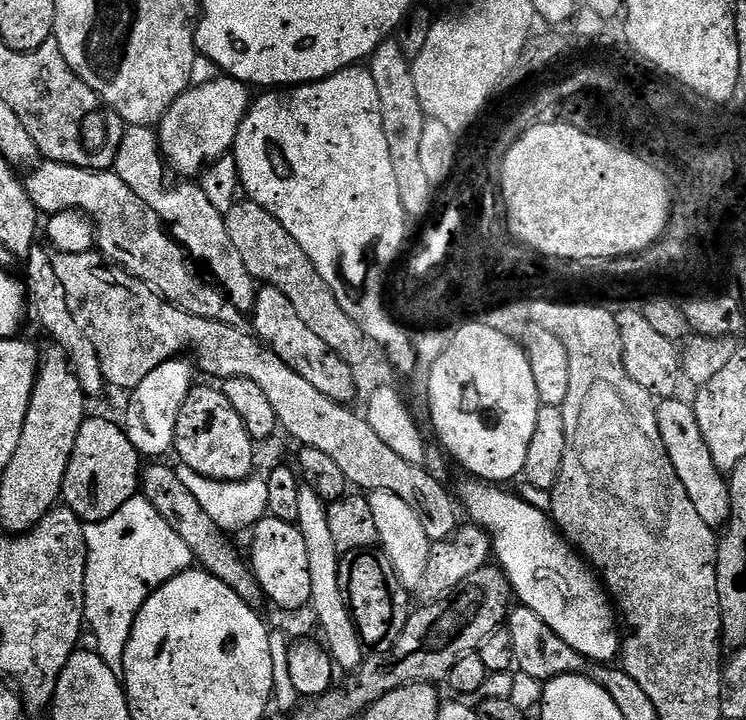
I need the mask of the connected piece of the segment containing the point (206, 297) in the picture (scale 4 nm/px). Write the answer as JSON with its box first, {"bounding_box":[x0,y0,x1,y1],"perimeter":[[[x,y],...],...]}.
{"bounding_box":[26,162,245,328],"perimeter":[[[44,162],[33,167],[31,172],[32,177],[27,178],[26,187],[37,213],[78,212],[89,217],[94,225],[95,247],[105,260],[117,264],[119,268],[125,268],[134,278],[138,278],[143,284],[149,284],[159,296],[163,296],[168,303],[178,306],[186,314],[194,314],[198,318],[222,322],[235,328],[245,327],[245,313],[235,308],[219,287],[207,288],[203,278],[192,273],[184,249],[168,235],[168,230],[158,218],[158,214],[154,214],[154,210],[150,210],[150,206],[146,206],[146,202],[142,202],[142,198],[138,198],[138,194],[134,194],[134,190],[130,190],[130,186],[126,186],[126,182],[122,182],[122,178],[118,178],[115,171],[91,172],[69,164]]]}

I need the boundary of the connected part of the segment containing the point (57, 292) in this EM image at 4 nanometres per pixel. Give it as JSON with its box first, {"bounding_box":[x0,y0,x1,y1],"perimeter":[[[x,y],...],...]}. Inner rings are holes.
{"bounding_box":[23,246,106,397],"perimeter":[[[40,246],[27,249],[28,265],[24,268],[23,283],[26,285],[26,300],[36,311],[36,320],[48,331],[48,336],[53,340],[55,347],[63,352],[68,363],[72,365],[72,373],[78,378],[85,397],[100,396],[106,389],[106,381],[102,374],[102,368],[98,362],[98,356],[94,346],[82,330],[78,330],[78,322],[74,322],[74,314],[70,314],[70,306],[66,303],[66,290],[62,287],[62,281],[58,279],[58,270],[54,270],[52,256],[44,253]]]}

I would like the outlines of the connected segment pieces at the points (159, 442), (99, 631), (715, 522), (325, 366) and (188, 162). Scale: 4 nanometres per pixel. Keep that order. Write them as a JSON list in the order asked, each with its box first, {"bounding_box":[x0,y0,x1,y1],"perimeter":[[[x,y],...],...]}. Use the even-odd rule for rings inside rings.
[{"bounding_box":[122,358,195,458],"perimeter":[[[173,358],[152,370],[136,388],[131,389],[122,426],[130,442],[143,457],[162,458],[162,455],[173,449],[178,413],[194,386],[193,373],[195,371],[189,361],[187,363],[184,358]]]},{"bounding_box":[84,494,194,677],"perimeter":[[[140,494],[130,497],[112,517],[87,525],[84,537],[88,547],[84,622],[87,631],[92,631],[94,650],[102,662],[106,662],[116,676],[123,677],[126,642],[134,618],[153,592],[179,572],[193,567],[194,557],[190,546],[178,538],[172,524]]]},{"bounding_box":[657,399,730,530],"perimeter":[[[680,399],[660,400],[657,403],[658,434],[662,436],[666,454],[670,454],[670,462],[674,462],[674,474],[678,474],[682,486],[686,486],[686,494],[690,494],[690,502],[694,502],[694,510],[698,510],[702,522],[714,530],[720,530],[730,518],[728,480],[725,473],[714,466],[714,458],[710,458],[710,446],[706,446],[706,438],[702,438],[702,430],[698,430],[698,418],[692,404]]]},{"bounding_box":[250,286,356,406],"perimeter":[[[264,286],[257,291],[256,305],[252,307],[250,313],[250,324],[256,327],[255,338],[268,351],[282,358],[282,362],[286,362],[286,366],[290,366],[294,374],[302,374],[302,378],[306,378],[306,382],[310,382],[314,390],[319,390],[322,394],[326,394],[326,398],[339,404],[348,406],[353,403],[351,400],[356,396],[353,365],[328,351],[326,342],[322,342],[322,338],[318,338],[318,334],[314,334],[314,330],[310,330],[310,326],[306,326],[302,318],[298,318],[298,310],[290,306],[290,298],[286,298],[282,290]]]},{"bounding_box":[158,74,254,178],"perimeter":[[[224,74],[206,85],[189,87],[176,99],[158,125],[160,150],[173,173],[181,172],[184,178],[199,177],[207,165],[233,151],[244,115],[254,103],[253,93],[248,92],[249,85],[244,81]]]}]

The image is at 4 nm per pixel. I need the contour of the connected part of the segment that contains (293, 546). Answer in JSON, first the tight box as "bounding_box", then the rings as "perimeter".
{"bounding_box":[250,515,310,612],"perimeter":[[[267,515],[251,529],[252,560],[250,567],[256,581],[260,584],[261,593],[268,596],[280,608],[296,612],[299,608],[307,609],[310,598],[310,561],[306,558],[306,538],[302,538],[299,527],[290,522]]]}

